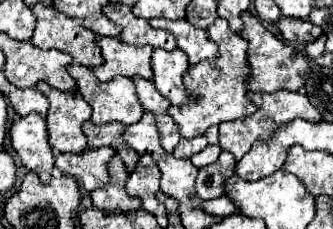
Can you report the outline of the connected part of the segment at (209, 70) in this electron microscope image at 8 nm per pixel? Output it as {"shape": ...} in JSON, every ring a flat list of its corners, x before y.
{"shape":[[218,17,212,27,206,29,208,37,218,45,220,57,212,61,202,61,198,65,192,65,188,73,184,75,184,83,190,91,190,95,196,99,184,107,170,107,170,115,180,127,182,137,198,137,204,135,204,131,212,125,220,125,224,121,234,121,242,119,246,115,252,115,256,111,256,105,246,99,246,81,250,77,250,67,248,67,248,41,244,41,238,33,234,33,228,27,228,21]]}

